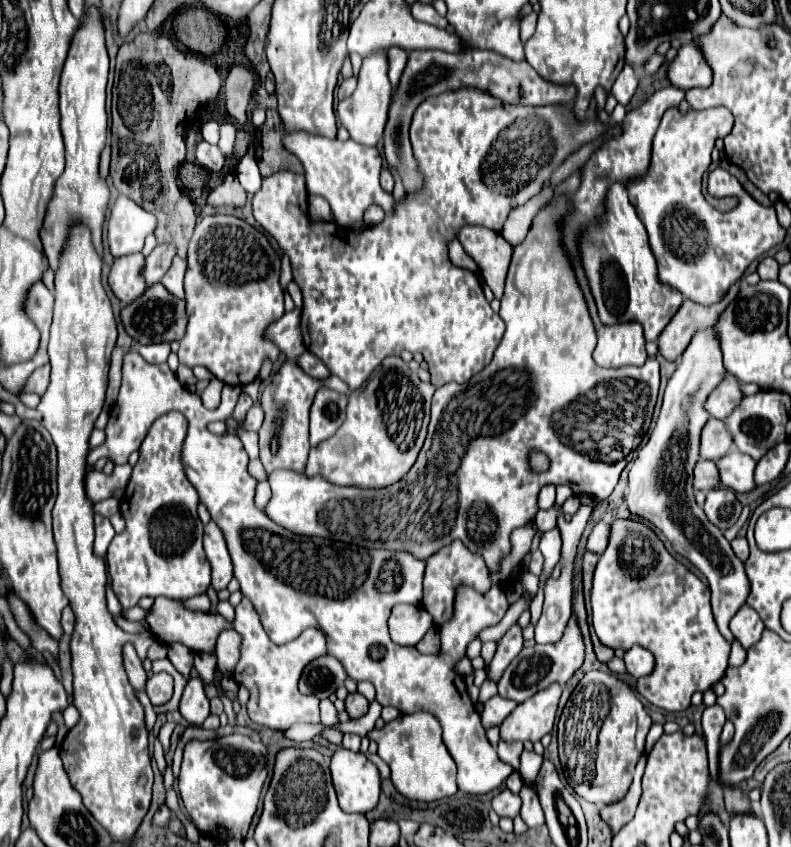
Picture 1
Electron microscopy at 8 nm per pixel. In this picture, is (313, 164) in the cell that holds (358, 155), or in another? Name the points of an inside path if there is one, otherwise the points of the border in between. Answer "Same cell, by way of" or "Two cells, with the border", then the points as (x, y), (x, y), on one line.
Same cell, by way of (335, 159)

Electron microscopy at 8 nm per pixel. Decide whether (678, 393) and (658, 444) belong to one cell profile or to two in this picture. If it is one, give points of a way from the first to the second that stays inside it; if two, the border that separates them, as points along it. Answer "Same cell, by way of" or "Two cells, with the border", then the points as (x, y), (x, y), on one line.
Same cell, by way of (661, 441)

